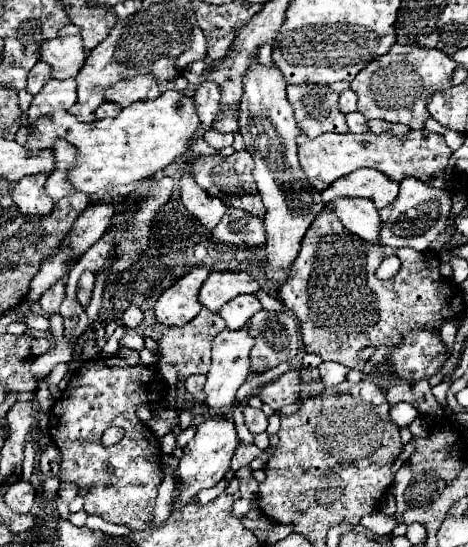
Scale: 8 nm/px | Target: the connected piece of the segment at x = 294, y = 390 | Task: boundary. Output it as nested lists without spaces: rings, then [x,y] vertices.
[[[290,370],[278,380],[258,388],[258,398],[264,400],[264,404],[272,406],[274,410],[280,410],[282,406],[294,404],[300,396],[300,376],[298,370]]]

